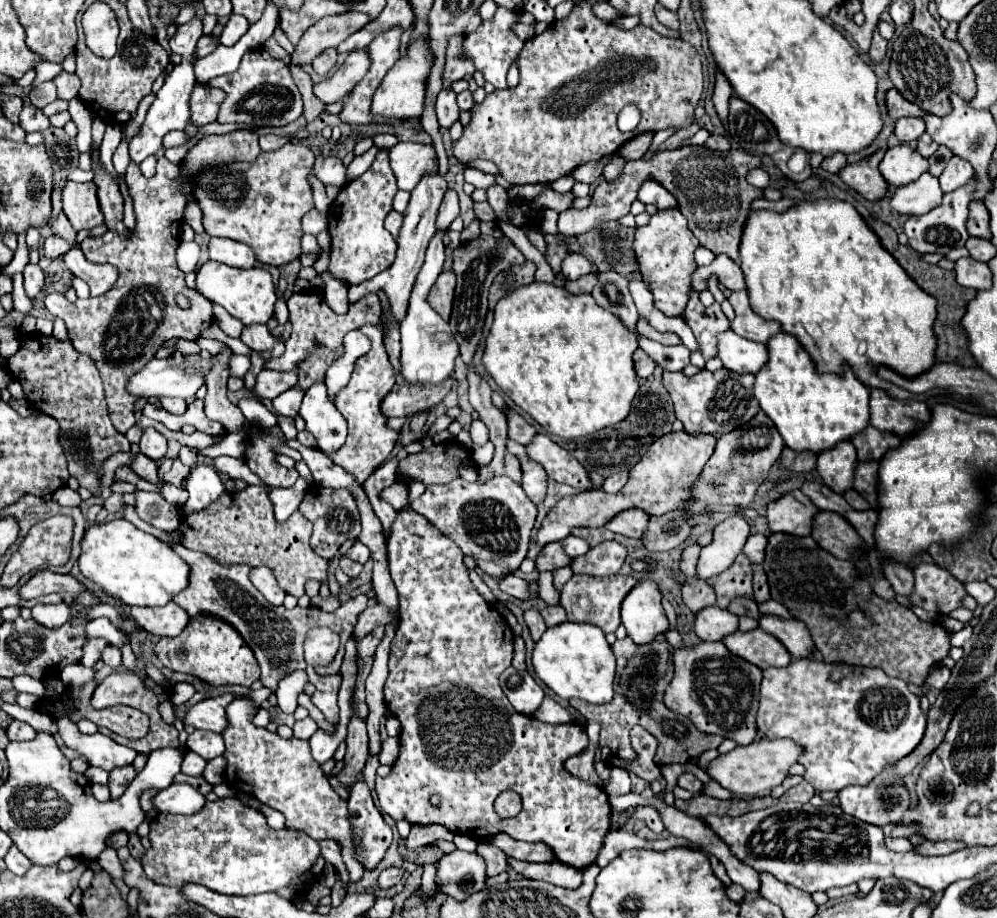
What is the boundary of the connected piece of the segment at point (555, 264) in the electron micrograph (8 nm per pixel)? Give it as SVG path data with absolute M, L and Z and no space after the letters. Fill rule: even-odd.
M544 235L544 237L546 237L546 243L548 243L546 259L548 259L548 263L550 263L552 271L554 271L554 273L558 273L558 271L560 271L560 263L562 263L562 259L566 257L568 249L566 249L566 247L562 247L562 243L560 243L560 239L558 239L556 235Z

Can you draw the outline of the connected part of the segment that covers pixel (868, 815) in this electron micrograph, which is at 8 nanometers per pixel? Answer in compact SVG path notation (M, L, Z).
M888 763L866 787L860 785L850 785L838 793L840 807L848 815L854 815L856 819L876 825L876 827L886 827L886 825L898 825L904 813L910 809L910 793L902 783L902 777L896 773L896 763Z

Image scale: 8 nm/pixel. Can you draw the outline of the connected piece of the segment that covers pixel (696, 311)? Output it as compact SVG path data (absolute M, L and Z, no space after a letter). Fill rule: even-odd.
M692 289L688 305L686 305L682 317L690 325L704 359L716 357L716 351L718 351L716 349L716 335L730 327L730 321L722 313L720 303L704 307L700 303L700 299L698 299L698 293Z

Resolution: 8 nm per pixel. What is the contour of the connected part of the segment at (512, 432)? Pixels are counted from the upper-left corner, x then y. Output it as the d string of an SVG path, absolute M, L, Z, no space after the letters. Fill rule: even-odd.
M496 391L492 393L492 403L494 403L494 405L506 415L506 419L508 419L508 437L514 439L514 441L520 443L520 445L530 443L530 439L536 435L534 425L530 425L516 409L508 407L506 401L504 401L504 397L502 397L500 393L496 393Z

